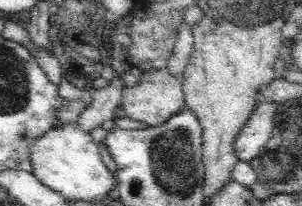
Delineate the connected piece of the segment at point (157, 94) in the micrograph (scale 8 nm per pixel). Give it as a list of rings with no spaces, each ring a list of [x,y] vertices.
[[[163,67],[159,71],[144,72],[140,76],[138,85],[122,91],[122,98],[121,105],[127,116],[149,127],[163,125],[168,119],[172,119],[174,115],[186,108],[182,80],[170,74],[167,67]]]

